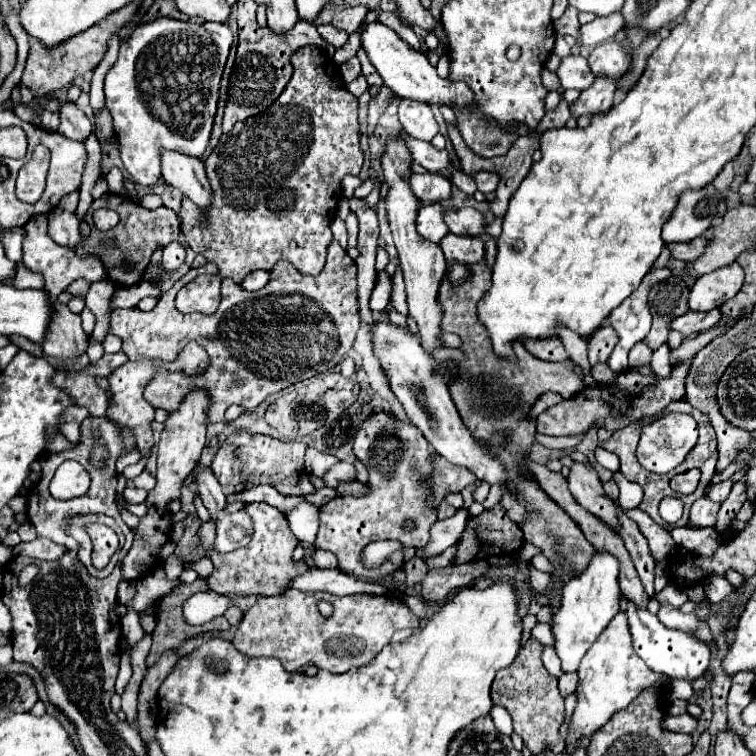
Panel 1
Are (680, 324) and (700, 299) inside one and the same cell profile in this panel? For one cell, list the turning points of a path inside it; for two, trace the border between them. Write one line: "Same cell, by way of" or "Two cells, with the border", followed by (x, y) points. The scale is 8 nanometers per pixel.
Two cells, with the border (688, 311), (693, 311), (694, 313), (709, 313), (711, 310), (713, 310), (713, 308), (720, 307)

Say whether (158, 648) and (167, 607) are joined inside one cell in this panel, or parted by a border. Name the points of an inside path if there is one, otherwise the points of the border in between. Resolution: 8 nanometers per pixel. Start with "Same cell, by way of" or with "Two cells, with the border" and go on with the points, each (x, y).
Same cell, by way of (162, 628)

